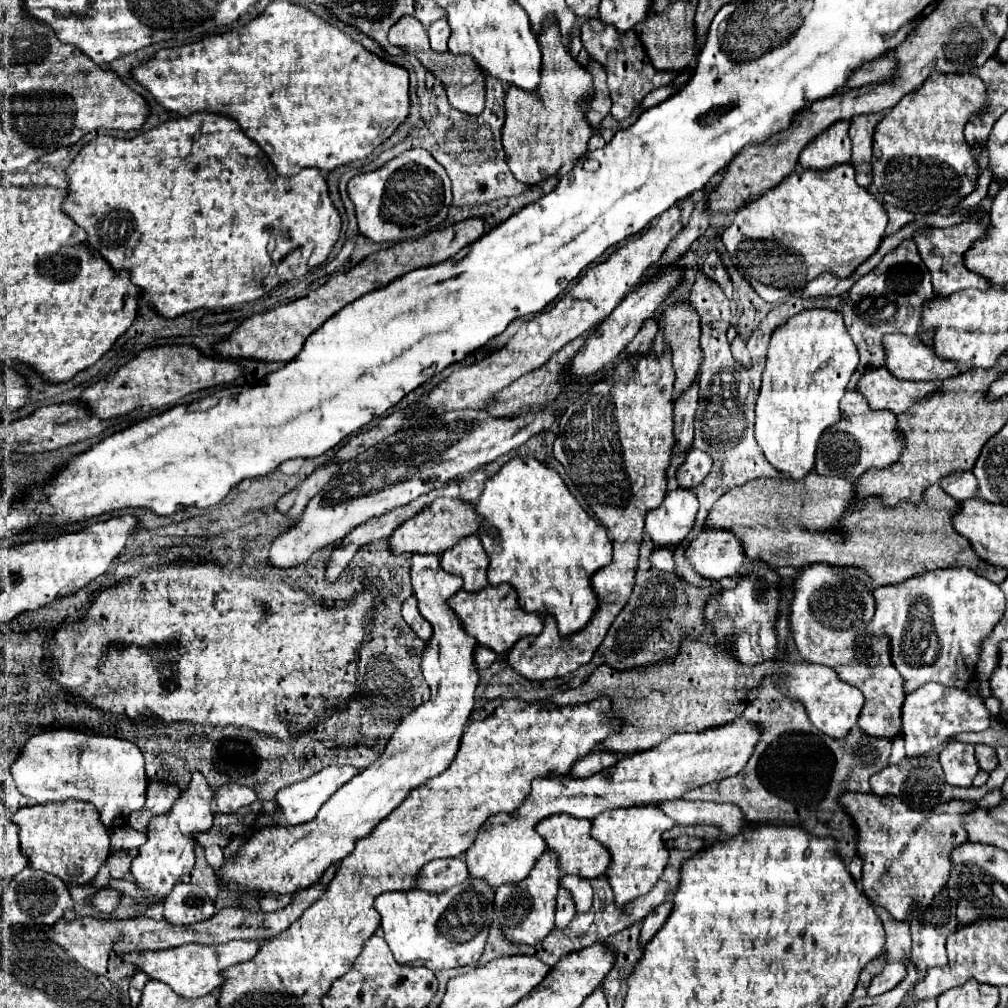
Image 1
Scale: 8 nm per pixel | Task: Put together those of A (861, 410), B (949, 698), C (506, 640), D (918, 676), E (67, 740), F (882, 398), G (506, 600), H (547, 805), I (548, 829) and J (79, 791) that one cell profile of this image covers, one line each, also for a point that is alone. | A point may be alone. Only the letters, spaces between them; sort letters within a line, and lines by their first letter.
A
B
C G
D
E J
F
H
I

